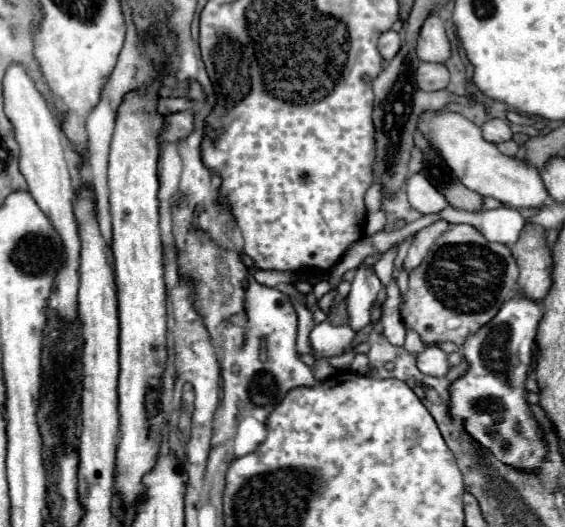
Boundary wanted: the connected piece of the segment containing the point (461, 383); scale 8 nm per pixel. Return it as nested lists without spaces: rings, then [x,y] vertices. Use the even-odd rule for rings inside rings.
[[[517,293],[513,299],[503,303],[499,313],[487,325],[483,325],[477,333],[467,337],[467,341],[461,345],[463,359],[467,361],[467,371],[465,371],[465,375],[457,377],[449,385],[447,407],[449,407],[449,415],[461,425],[461,429],[473,441],[477,441],[483,449],[487,449],[487,453],[491,457],[497,457],[497,461],[503,463],[509,469],[525,471],[525,473],[537,477],[539,485],[545,485],[545,481],[543,481],[543,463],[547,459],[549,447],[547,447],[547,441],[543,441],[543,429],[539,427],[535,415],[529,409],[529,403],[527,403],[527,393],[529,391],[525,387],[527,375],[531,371],[533,343],[535,343],[535,333],[537,333],[539,319],[541,319],[541,305],[521,297]]]

